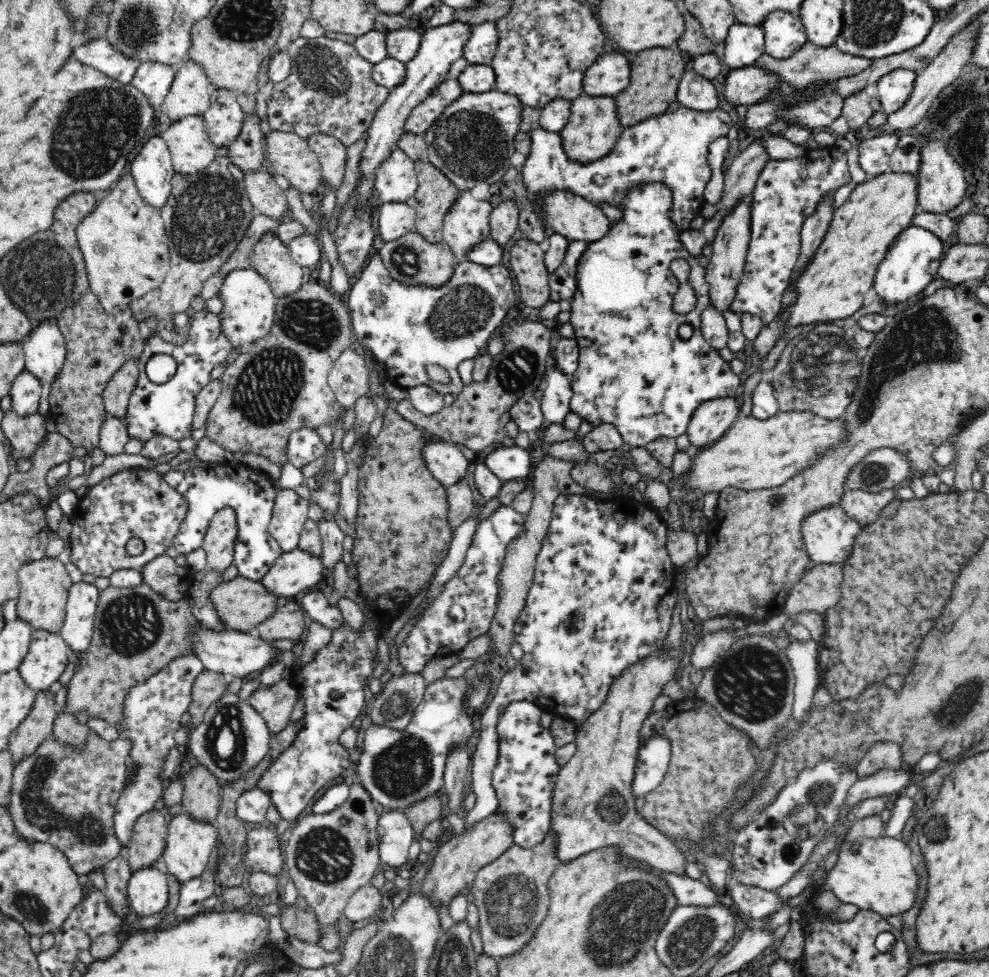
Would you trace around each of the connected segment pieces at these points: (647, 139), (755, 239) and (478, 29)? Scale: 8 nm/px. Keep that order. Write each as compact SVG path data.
M676 101L659 116L624 130L618 138L615 148L605 158L592 163L580 164L572 163L564 155L559 132L546 131L539 125L528 132L531 145L527 156L528 161L522 167L524 183L526 183L526 188L532 195L539 195L550 189L566 189L584 197L586 200L592 201L594 204L601 201L609 202L614 206L621 201L622 195L629 186L650 181L664 183L672 191L671 216L674 223L678 226L679 232L690 232L690 222L699 216L699 212L705 204L703 192L712 176L712 168L708 162L709 146L717 138L726 136L732 127L732 118L724 110L715 109L699 112L685 108Z
M824 147L815 150L808 149L804 156L792 160L770 160L759 170L755 187L750 198L750 240L746 255L744 272L736 292L737 302L732 302L732 310L750 312L762 321L764 326L779 315L784 292L788 289L791 276L801 248L801 230L804 220L814 212L819 198L827 192L837 190L843 184L850 182L850 172L846 154L835 147Z
M482 21L471 28L463 57L466 58L468 65L490 65L497 51L498 42L496 21Z

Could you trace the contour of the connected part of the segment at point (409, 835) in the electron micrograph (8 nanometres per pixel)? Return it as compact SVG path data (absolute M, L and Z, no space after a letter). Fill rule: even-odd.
M385 810L377 826L379 853L383 867L395 868L408 860L408 850L417 837L402 810Z

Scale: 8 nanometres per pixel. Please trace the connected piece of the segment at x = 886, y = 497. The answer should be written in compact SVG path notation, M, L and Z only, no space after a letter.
M884 489L880 492L864 492L863 490L844 490L840 506L854 517L862 526L876 520L878 513L894 500L893 489Z

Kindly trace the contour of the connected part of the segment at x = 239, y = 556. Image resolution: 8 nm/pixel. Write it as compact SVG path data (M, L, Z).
M223 463L213 467L196 466L186 472L169 471L163 477L170 488L181 494L187 506L186 514L171 542L178 555L186 556L189 552L201 548L210 519L222 508L231 508L236 517L237 535L232 552L232 565L237 568L238 577L257 582L274 566L278 556L282 555L283 550L269 529L279 487L260 471Z

